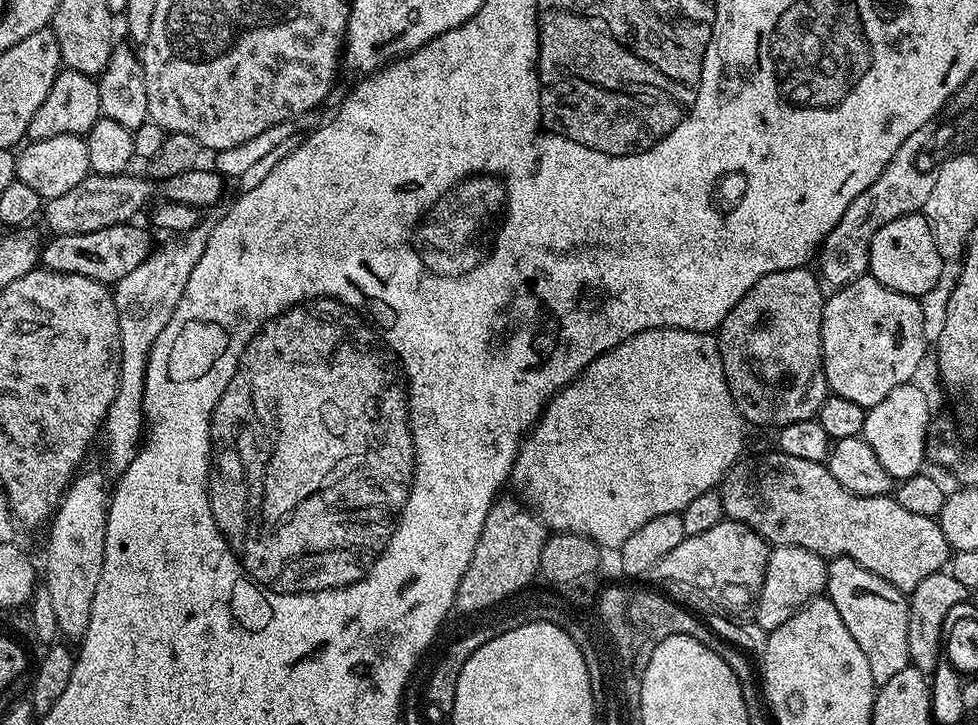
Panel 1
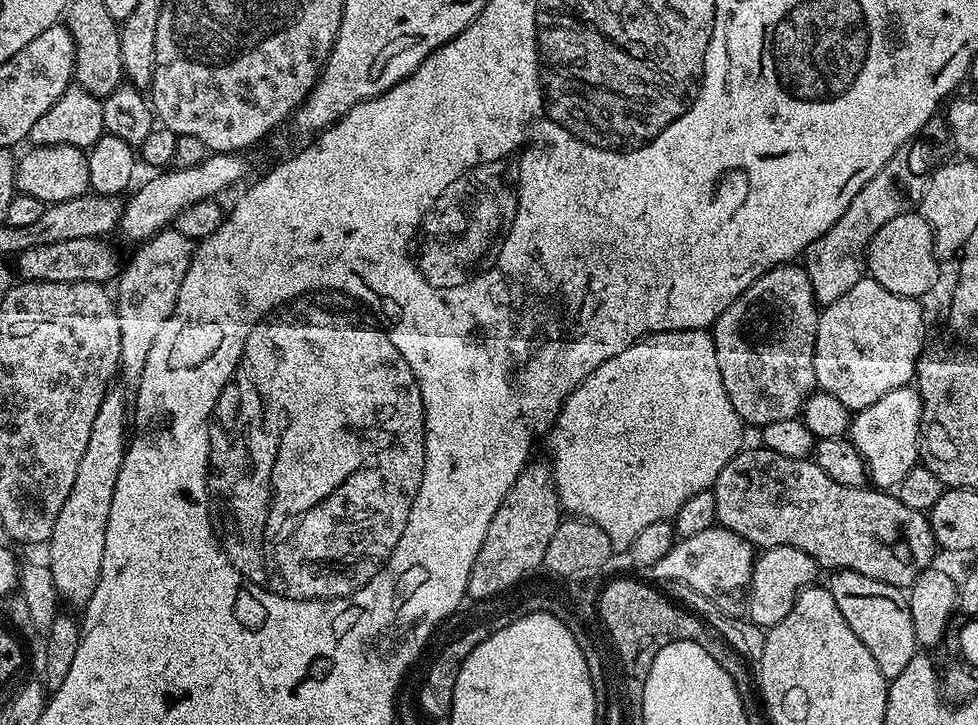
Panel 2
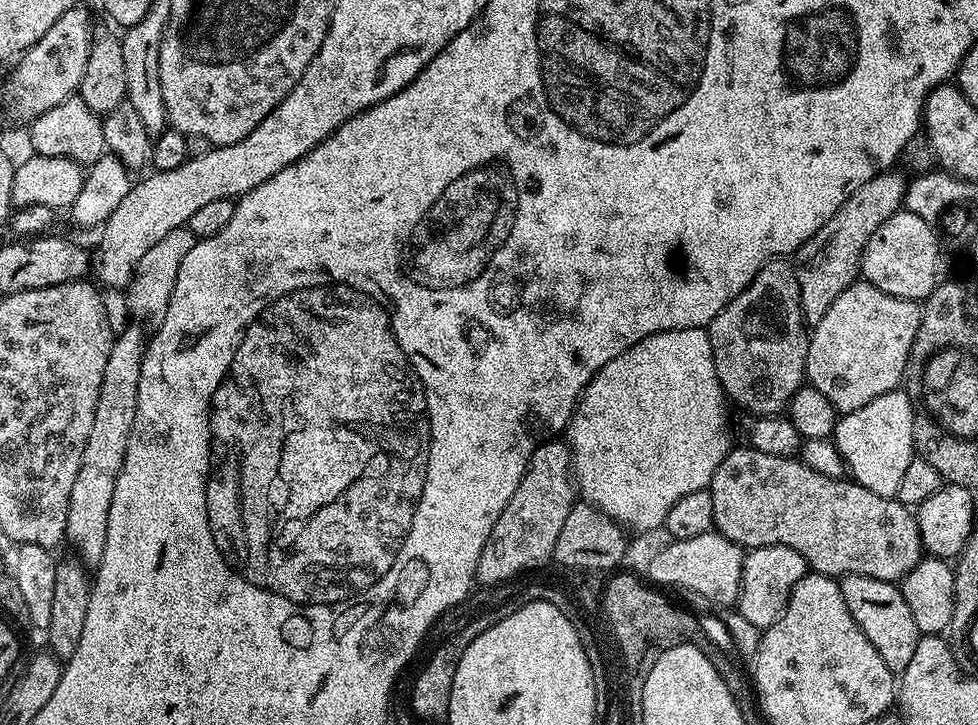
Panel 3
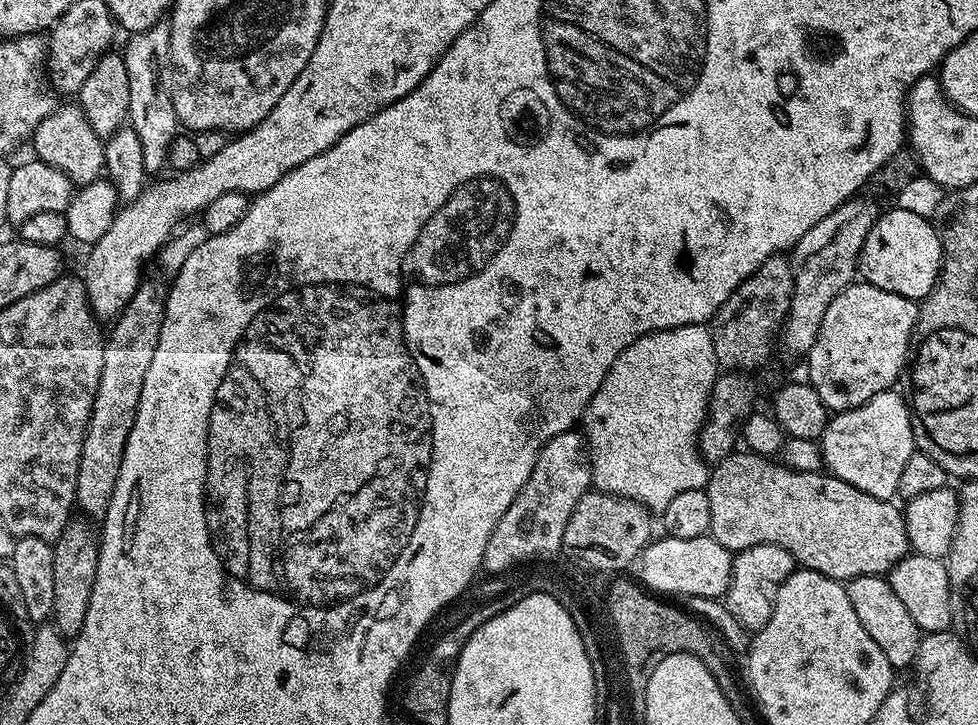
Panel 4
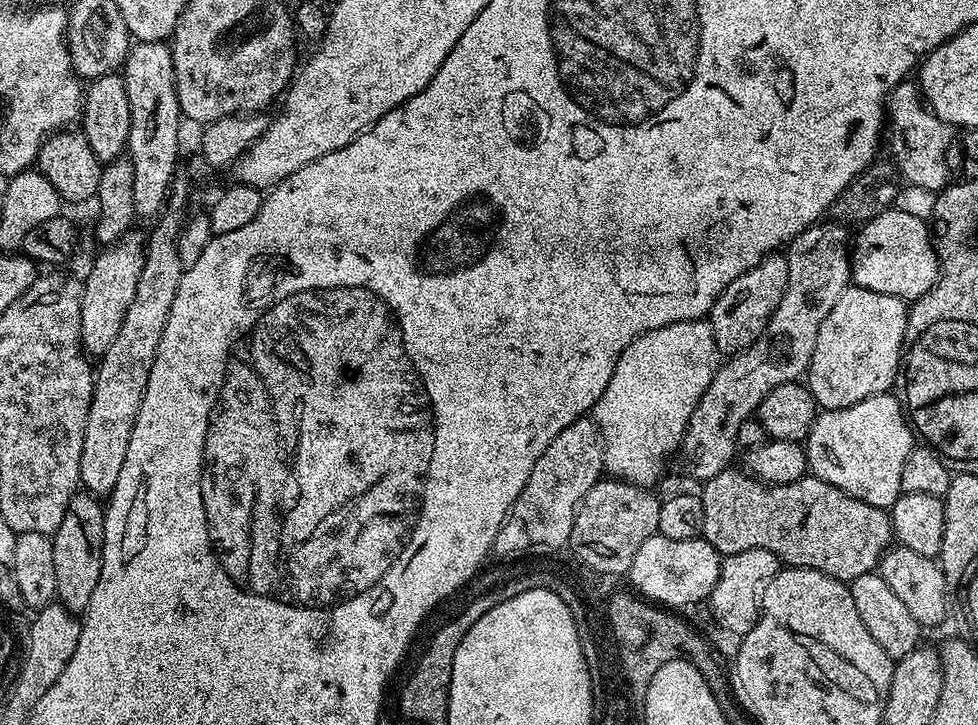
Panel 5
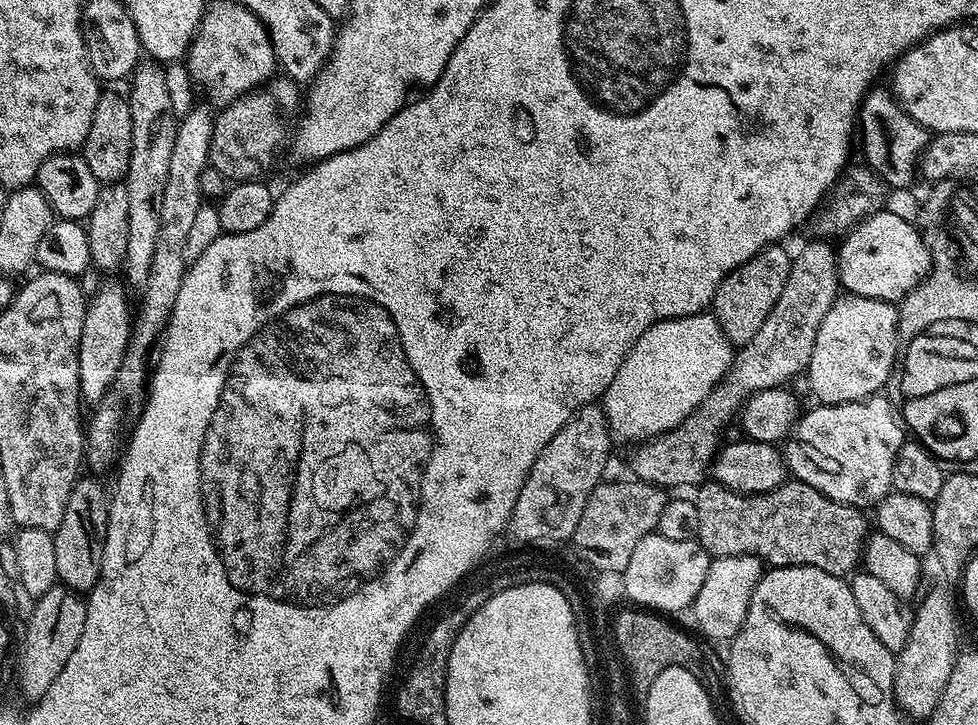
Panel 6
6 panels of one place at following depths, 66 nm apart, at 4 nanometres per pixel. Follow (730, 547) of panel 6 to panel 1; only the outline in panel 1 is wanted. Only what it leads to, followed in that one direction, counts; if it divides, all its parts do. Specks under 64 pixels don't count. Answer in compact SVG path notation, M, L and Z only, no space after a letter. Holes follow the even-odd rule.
M779 450L764 452L761 456L747 456L745 455L737 460L736 465L724 475L724 481L721 482L718 489L720 501L724 507L724 514L727 519L737 520L746 526L750 526L763 540L768 541L769 545L802 546L802 550L810 550L814 554L825 558L848 556L854 562L858 562L858 566L866 566L866 570L886 578L886 582L890 582L890 586L894 586L899 592L905 594L911 594L918 586L918 582L922 582L922 578L930 578L930 574L941 571L949 563L950 549L948 543L942 534L939 523L933 517L923 516L914 510L906 510L906 506L898 506L898 502L891 495L859 496L850 490L846 490L846 486L842 486L842 482L838 482L838 478L834 478L834 474L830 474L827 463L806 462L806 458L794 458L794 454L786 454Z

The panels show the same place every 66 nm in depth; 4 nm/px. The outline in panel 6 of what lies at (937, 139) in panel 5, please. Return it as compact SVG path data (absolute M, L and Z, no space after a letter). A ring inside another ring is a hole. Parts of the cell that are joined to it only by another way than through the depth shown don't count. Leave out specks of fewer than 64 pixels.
M876 86L869 91L868 95L865 96L864 100L860 104L860 110L858 113L858 136L864 139L864 156L866 159L867 167L873 169L877 175L881 177L885 181L888 186L892 188L906 188L909 187L913 182L912 180L912 172L914 176L914 169L917 167L918 161L920 159L920 155L924 152L924 148L928 145L928 141L930 139L930 133L928 129L922 127L918 122L914 122L914 118L910 118L910 114L906 114L906 110L900 104L897 104L895 99L890 95L889 89L887 87L880 88L881 86Z

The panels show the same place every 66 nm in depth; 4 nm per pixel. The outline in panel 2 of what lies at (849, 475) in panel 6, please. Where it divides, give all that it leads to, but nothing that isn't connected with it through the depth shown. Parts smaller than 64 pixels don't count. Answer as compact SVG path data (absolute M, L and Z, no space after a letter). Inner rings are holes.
M905 386L898 390L890 390L890 394L882 394L882 398L878 398L878 402L874 402L874 406L866 406L861 412L857 412L851 417L850 439L852 445L856 447L858 454L862 454L864 464L868 468L869 481L877 489L895 489L896 485L902 482L902 478L906 478L906 474L910 474L910 470L917 467L921 442L920 419L923 409L920 393L916 391L915 387Z

